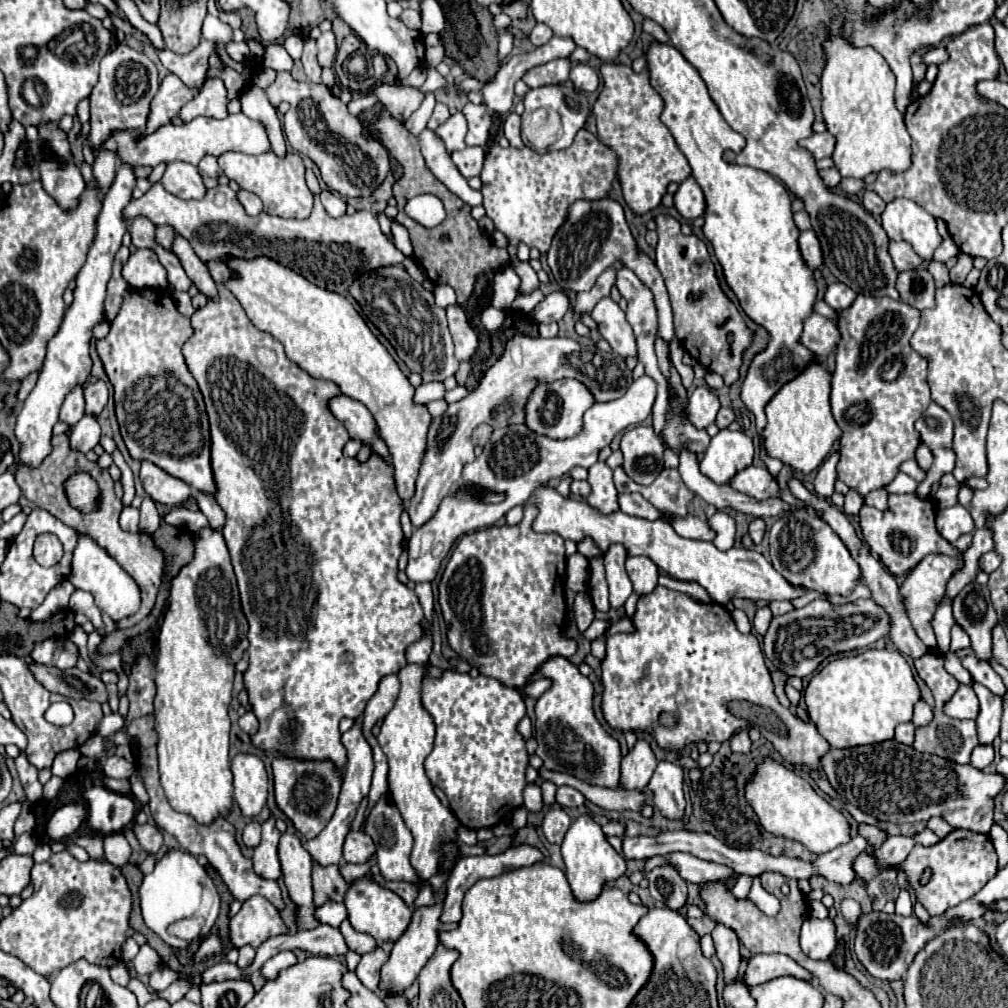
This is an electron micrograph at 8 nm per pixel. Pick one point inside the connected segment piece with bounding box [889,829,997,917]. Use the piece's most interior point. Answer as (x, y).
(961, 863)

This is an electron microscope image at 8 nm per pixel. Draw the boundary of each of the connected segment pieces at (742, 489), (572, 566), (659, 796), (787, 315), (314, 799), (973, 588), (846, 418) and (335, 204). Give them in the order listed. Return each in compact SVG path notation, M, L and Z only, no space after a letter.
M749 465L747 469L739 471L733 477L731 487L737 489L739 493L745 493L745 495L755 497L759 501L765 501L767 497L781 497L781 489L779 489L777 477L771 475L765 467Z
M569 555L567 557L567 587L573 593L585 591L587 575L589 575L589 561L583 555Z
M661 761L647 785L653 791L653 805L663 817L671 821L681 821L685 815L683 797L683 769L675 763Z
M653 41L645 59L651 85L665 101L661 121L669 127L693 169L695 181L705 193L707 209L703 233L711 241L725 279L739 297L743 311L771 333L767 349L751 361L741 389L745 407L755 415L757 433L763 433L767 425L763 409L769 399L783 383L799 375L801 369L817 357L799 343L803 319L813 313L817 287L797 247L799 229L793 223L791 197L785 185L769 173L723 159L725 151L741 153L745 139L725 123L701 75L679 49L671 43Z
M273 759L273 781L275 781L275 803L291 819L297 833L305 839L313 839L333 817L337 797L341 791L343 769L335 769L331 761L313 763L297 759Z
M977 581L969 583L953 599L953 615L955 615L955 621L971 637L975 655L983 661L989 661L989 657L991 657L991 627L997 623L997 615L989 601L987 585L981 585Z
M857 295L851 307L837 311L841 341L837 345L831 391L831 411L843 431L839 439L841 459L837 463L837 473L845 485L855 487L861 495L889 485L895 479L899 465L907 459L913 459L915 449L921 443L913 423L929 407L931 391L927 385L927 361L921 359L909 345L909 339L919 327L919 317L921 311L903 301L895 301L889 297L875 299L865 295Z
M329 189L321 191L321 203L331 217L345 215L345 199L335 191L329 191Z

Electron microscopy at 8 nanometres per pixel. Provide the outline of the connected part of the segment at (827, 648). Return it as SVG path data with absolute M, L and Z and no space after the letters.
M871 597L849 601L843 605L815 599L801 609L793 609L771 619L769 629L763 635L763 653L771 661L771 665L785 675L805 677L811 675L827 655L861 649L877 643L879 639L887 639L889 635L891 617L887 617L887 611Z

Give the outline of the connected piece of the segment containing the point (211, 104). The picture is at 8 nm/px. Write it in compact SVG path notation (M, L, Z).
M209 77L203 89L179 111L181 121L191 121L199 115L223 119L227 117L227 89L219 77Z

